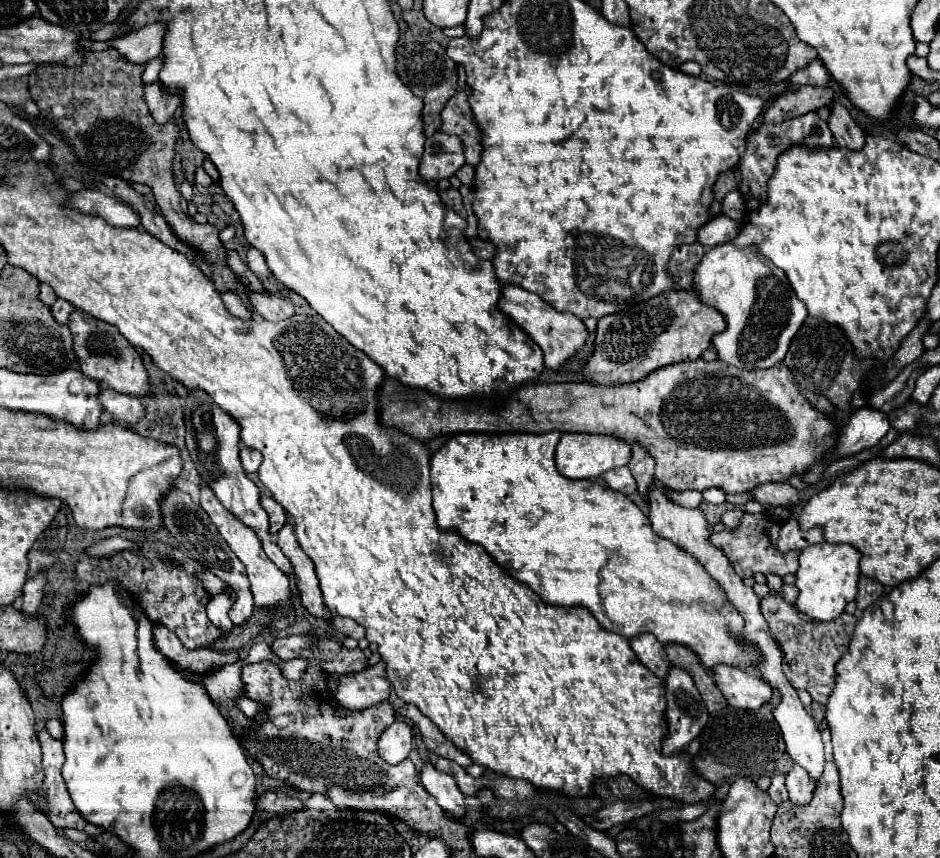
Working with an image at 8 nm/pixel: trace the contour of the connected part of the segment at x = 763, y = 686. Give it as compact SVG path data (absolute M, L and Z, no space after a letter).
M722 664L714 670L712 676L727 703L732 707L740 710L756 710L772 700L774 694L772 686L756 674Z

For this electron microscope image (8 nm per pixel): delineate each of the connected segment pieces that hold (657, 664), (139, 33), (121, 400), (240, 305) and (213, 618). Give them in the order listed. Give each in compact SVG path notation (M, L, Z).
M640 634L638 638L632 638L630 640L630 646L636 652L638 660L656 678L660 678L664 682L666 676L668 676L668 670L670 670L670 662L668 662L668 656L666 656L664 646L652 634Z
M152 22L142 26L142 30L132 30L126 36L110 40L110 46L114 46L130 62L148 62L162 52L166 30L168 26L164 26L164 22Z
M104 388L100 392L100 402L114 416L116 422L124 420L128 424L136 424L138 420L142 420L146 416L146 408L140 398L116 392L112 388Z
M224 292L224 294L222 294L222 300L224 300L224 304L226 304L226 310L228 310L232 316L252 318L252 312L246 308L246 304L242 302L242 298L238 298L236 292Z
M218 594L218 596L212 596L212 598L210 598L208 608L206 608L210 622L222 632L222 636L228 634L228 632L234 628L232 620L228 618L228 610L230 610L230 606L232 606L230 598L224 596L224 594Z

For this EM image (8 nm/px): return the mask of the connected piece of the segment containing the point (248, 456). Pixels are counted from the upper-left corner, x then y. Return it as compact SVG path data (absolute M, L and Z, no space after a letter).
M242 446L240 448L240 462L242 462L242 466L244 466L246 472L256 472L258 466L260 466L260 462L262 462L262 456L256 454L256 450L250 450L250 448Z

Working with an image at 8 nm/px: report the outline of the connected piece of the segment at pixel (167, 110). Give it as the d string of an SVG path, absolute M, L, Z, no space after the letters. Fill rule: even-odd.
M160 82L148 84L144 88L144 98L146 98L146 104L148 104L148 108L150 108L150 112L158 124L168 122L168 118L182 104L182 94L180 92L174 92L174 94L166 92Z

